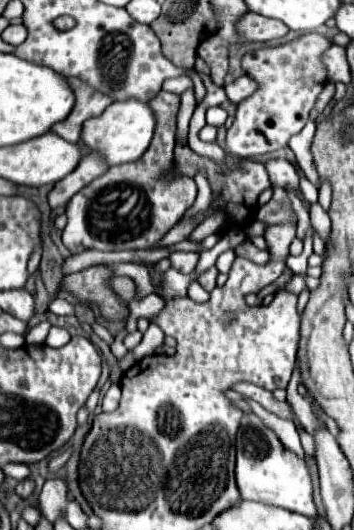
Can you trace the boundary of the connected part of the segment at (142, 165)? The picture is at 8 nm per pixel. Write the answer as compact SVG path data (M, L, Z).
M160 91L152 101L148 101L152 115L156 119L156 127L154 127L154 137L150 147L146 149L146 153L132 163L122 163L116 167L108 167L108 171L94 179L92 183L88 183L82 191L78 191L70 203L66 205L66 215L68 215L68 223L64 227L62 233L62 241L66 245L66 249L76 255L82 253L86 249L96 249L96 251L124 251L124 249L150 249L154 247L184 215L184 211L194 203L198 189L194 185L194 179L186 177L186 175L176 175L172 181L166 181L164 175L170 171L170 167L174 167L174 145L176 145L176 113L178 113L178 105L180 99L174 93L168 91Z

